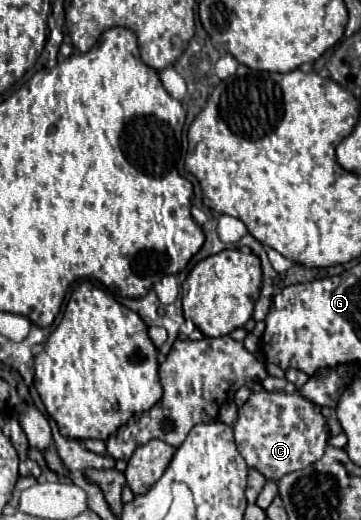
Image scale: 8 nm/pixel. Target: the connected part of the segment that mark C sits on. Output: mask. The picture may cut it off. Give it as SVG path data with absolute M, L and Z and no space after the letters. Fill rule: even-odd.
M255 392L247 404L239 408L239 418L233 426L239 454L249 468L259 470L267 480L279 480L281 476L303 470L323 456L329 440L329 430L323 414L315 404L301 394L285 392Z

